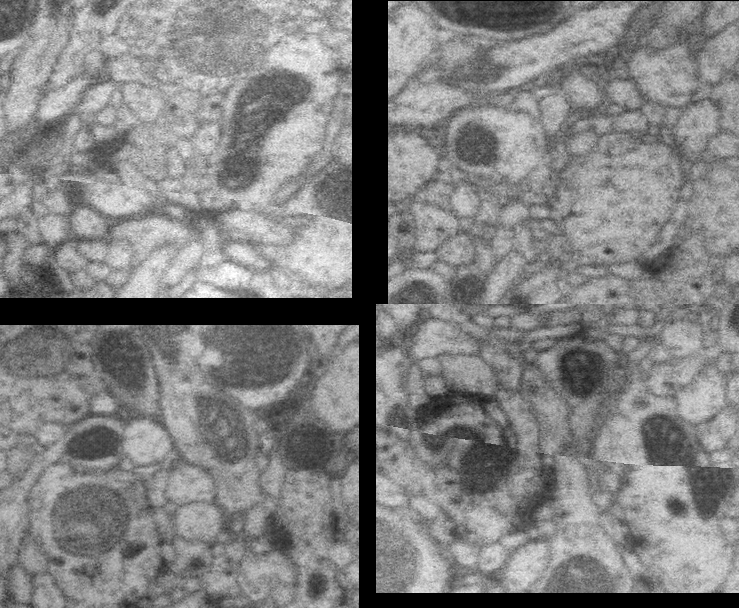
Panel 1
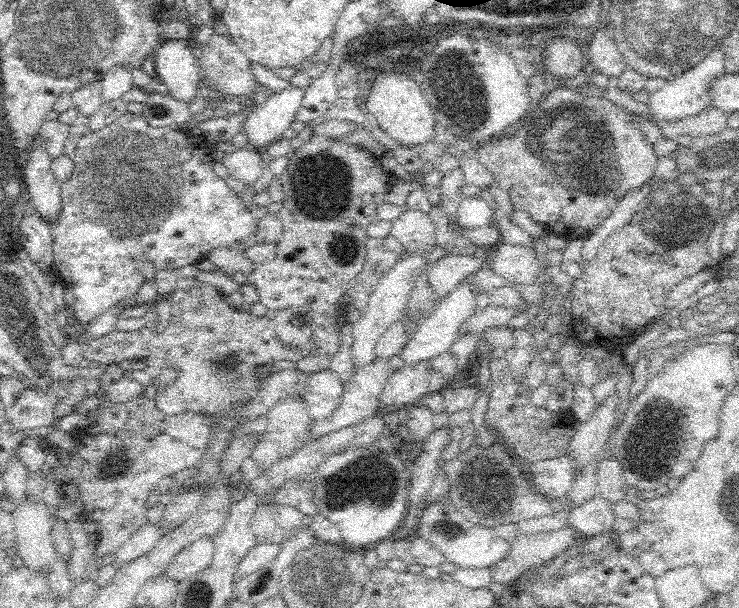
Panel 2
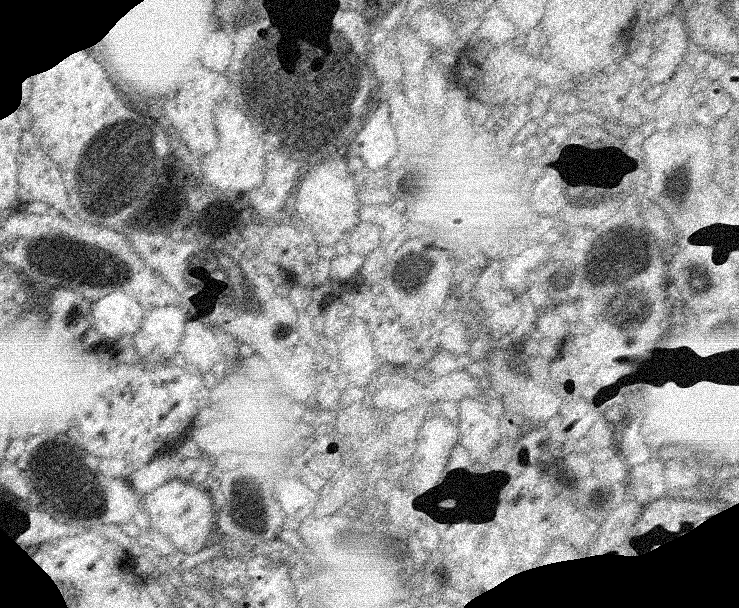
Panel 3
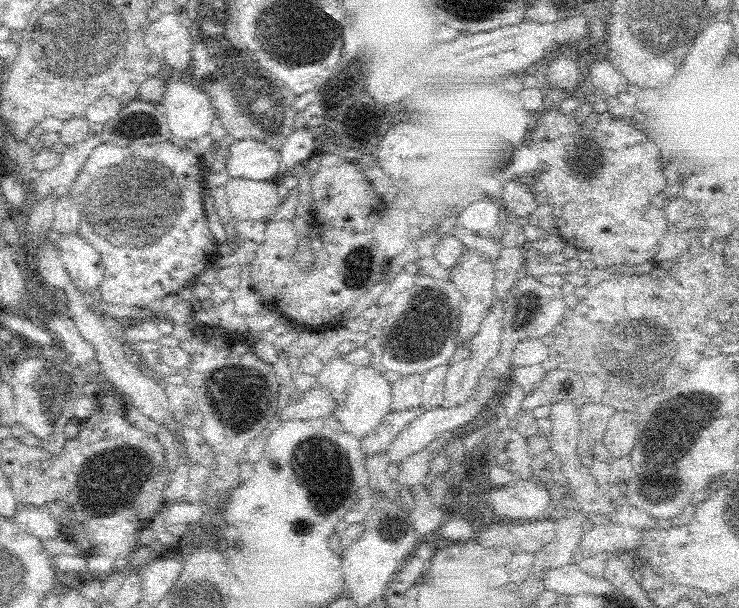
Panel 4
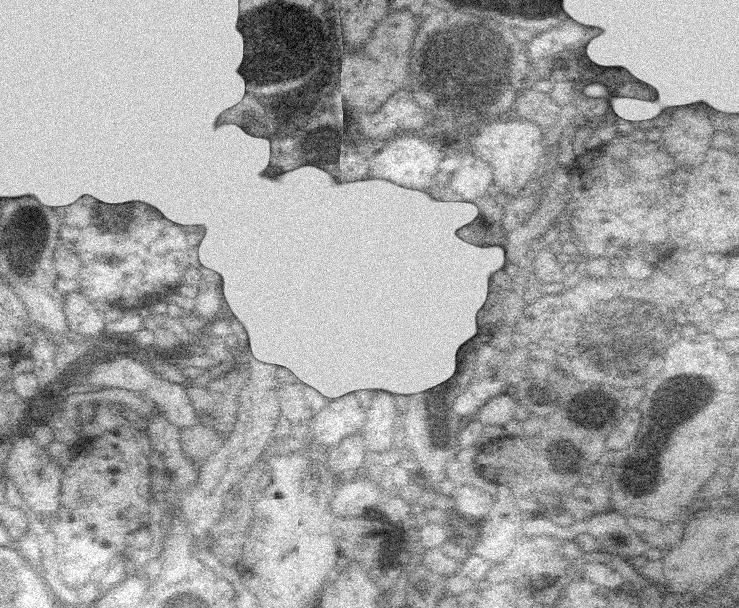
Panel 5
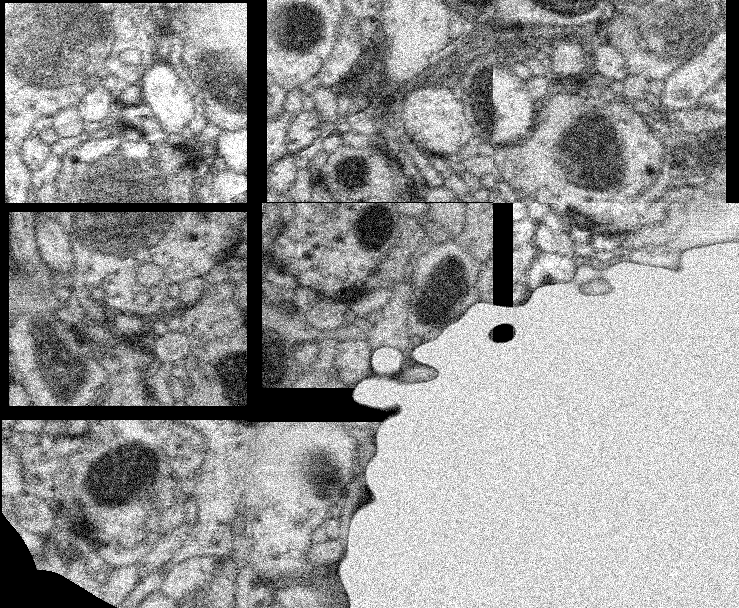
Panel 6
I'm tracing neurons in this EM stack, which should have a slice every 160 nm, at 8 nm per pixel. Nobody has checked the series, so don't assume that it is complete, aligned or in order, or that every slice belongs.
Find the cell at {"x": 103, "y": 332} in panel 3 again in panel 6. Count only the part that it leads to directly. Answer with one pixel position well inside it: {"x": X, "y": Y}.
{"x": 166, "y": 95}

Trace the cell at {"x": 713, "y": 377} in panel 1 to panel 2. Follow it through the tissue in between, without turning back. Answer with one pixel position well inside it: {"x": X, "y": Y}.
{"x": 389, "y": 297}

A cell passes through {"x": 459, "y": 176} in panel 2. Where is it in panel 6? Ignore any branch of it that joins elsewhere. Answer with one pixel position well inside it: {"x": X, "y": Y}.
{"x": 485, "y": 229}

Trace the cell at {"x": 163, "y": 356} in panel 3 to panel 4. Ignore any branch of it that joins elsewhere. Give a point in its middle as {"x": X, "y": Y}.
{"x": 246, "y": 160}

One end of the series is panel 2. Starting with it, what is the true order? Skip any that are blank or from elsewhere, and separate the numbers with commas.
2, 6, 4, 1, 5, 3

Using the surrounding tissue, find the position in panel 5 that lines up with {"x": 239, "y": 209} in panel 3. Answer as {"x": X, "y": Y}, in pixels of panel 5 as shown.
{"x": 330, "y": 160}

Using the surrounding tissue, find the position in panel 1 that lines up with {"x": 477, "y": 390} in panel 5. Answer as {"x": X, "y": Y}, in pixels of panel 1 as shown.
{"x": 71, "y": 90}

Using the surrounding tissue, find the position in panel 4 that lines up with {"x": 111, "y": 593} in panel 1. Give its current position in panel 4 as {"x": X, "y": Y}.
{"x": 152, "y": 278}

